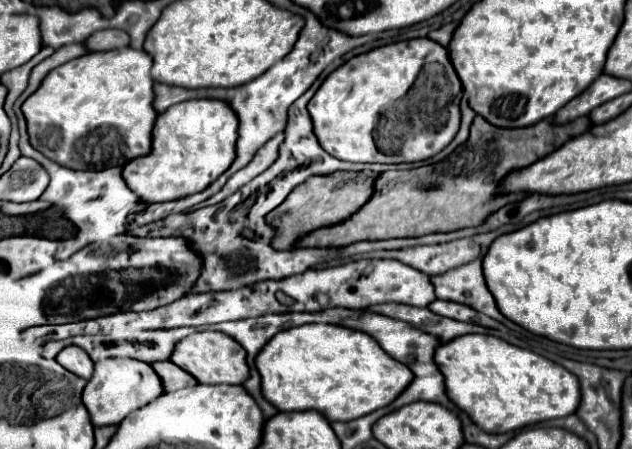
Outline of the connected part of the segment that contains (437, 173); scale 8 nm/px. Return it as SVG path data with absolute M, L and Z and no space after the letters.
M476 115L472 121L472 127L470 127L470 137L468 137L466 145L460 147L456 163L444 161L440 165L432 165L430 171L428 171L428 167L420 167L420 169L408 169L408 171L384 171L384 173L380 173L374 179L374 197L370 199L370 203L362 205L362 209L358 209L358 213L344 219L342 223L336 223L330 227L320 227L320 229L308 233L306 237L300 237L294 243L294 247L296 249L300 249L300 247L346 247L346 245L352 245L356 241L420 237L420 235L430 235L430 233L458 231L462 227L478 227L478 225L482 225L482 221L486 221L486 217L490 217L490 213L494 213L502 205L508 205L510 201L522 201L522 195L498 195L498 197L494 197L498 181L502 177L506 177L512 169L526 167L532 161L546 157L546 153L556 151L568 139L572 139L588 129L590 129L588 117L574 119L572 123L566 123L566 125L552 125L552 119L544 119L532 127L526 127L526 129L498 129L494 125L488 125L488 121L484 121L480 115Z

